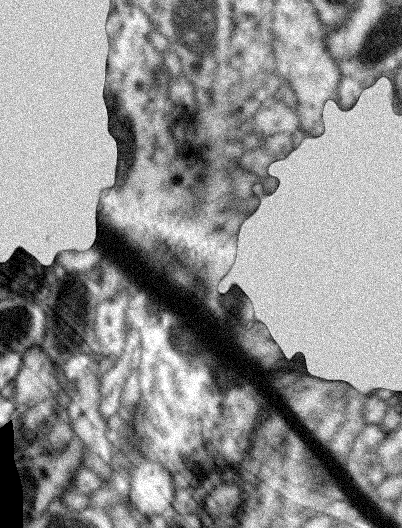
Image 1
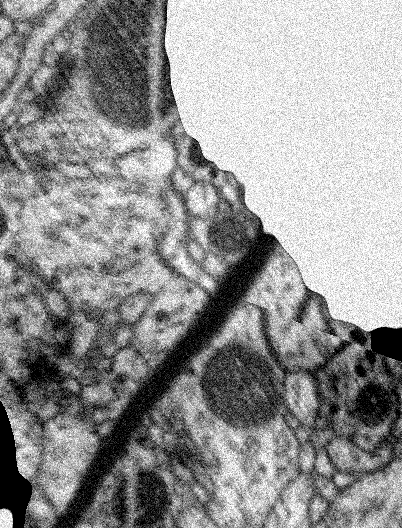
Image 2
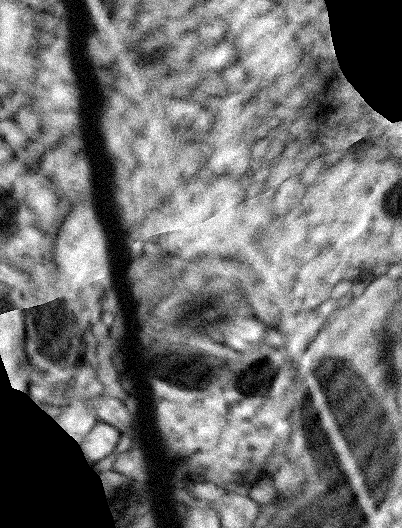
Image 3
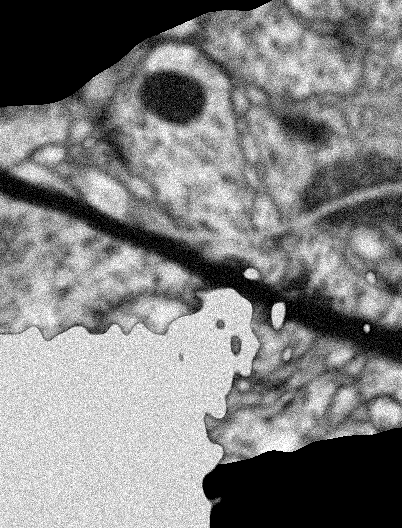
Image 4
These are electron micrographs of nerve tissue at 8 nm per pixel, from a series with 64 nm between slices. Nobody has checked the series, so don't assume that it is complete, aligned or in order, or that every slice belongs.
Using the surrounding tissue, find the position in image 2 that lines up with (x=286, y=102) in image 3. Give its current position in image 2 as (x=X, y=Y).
(x=68, y=392)

